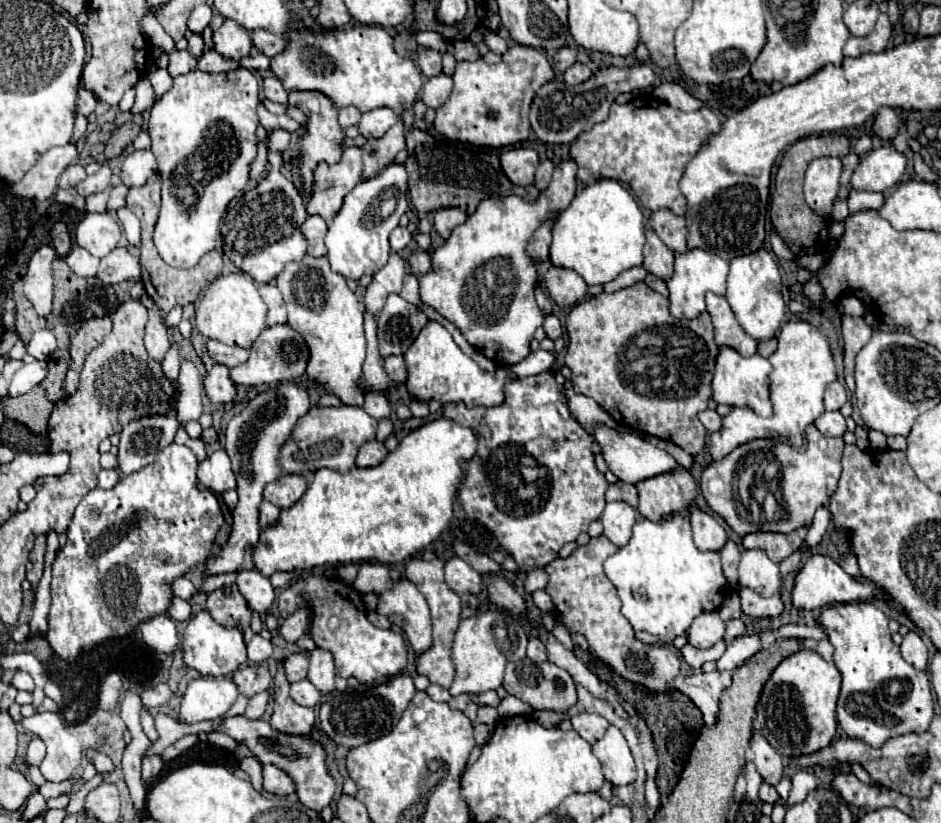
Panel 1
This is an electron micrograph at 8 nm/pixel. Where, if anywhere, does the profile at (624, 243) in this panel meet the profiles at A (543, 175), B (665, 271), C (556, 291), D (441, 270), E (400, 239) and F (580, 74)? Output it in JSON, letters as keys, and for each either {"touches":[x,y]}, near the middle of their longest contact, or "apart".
{"A":"apart","B":{"touches":[643,247]},"C":{"touches":[573,271]},"D":{"touches":[568,205]},"E":"apart","F":"apart"}

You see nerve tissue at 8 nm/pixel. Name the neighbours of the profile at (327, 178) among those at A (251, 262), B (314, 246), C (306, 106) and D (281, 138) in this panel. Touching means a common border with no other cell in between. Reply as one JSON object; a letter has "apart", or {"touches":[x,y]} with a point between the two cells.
{"A":{"touches":[306,207]},"B":{"touches":[321,217]},"C":{"touches":[317,166]},"D":"apart"}

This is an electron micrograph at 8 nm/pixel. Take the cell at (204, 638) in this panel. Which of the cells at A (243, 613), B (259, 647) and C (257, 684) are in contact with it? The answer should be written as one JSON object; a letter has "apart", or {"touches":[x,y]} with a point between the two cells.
{"A":{"touches":[219,623]},"B":{"touches":[246,654]},"C":{"touches":[239,668]}}

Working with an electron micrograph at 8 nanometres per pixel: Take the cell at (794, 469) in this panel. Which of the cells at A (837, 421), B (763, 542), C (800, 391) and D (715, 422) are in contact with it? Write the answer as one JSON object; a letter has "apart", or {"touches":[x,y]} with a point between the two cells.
{"A":{"touches":[823,433]},"B":{"touches":[776,532]},"C":{"touches":[770,438]},"D":"apart"}

